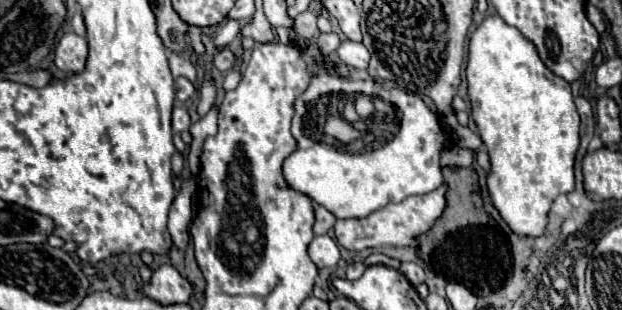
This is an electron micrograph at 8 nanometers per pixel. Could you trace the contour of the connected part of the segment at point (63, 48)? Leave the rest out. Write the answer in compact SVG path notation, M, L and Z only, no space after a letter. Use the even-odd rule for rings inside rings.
M67 32L55 50L55 64L65 72L81 72L87 60L87 40L75 32Z

